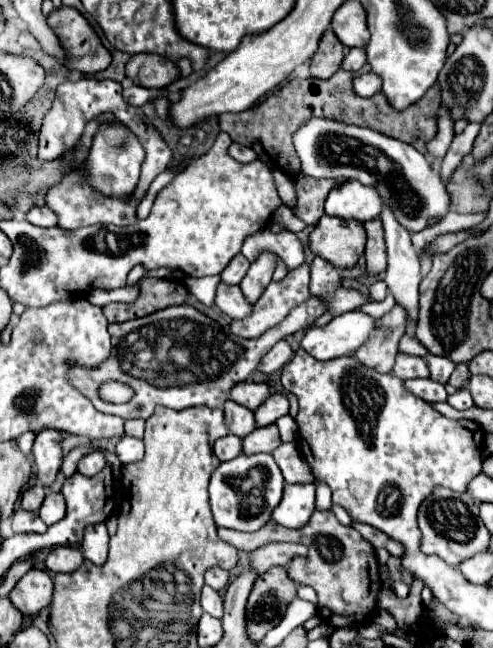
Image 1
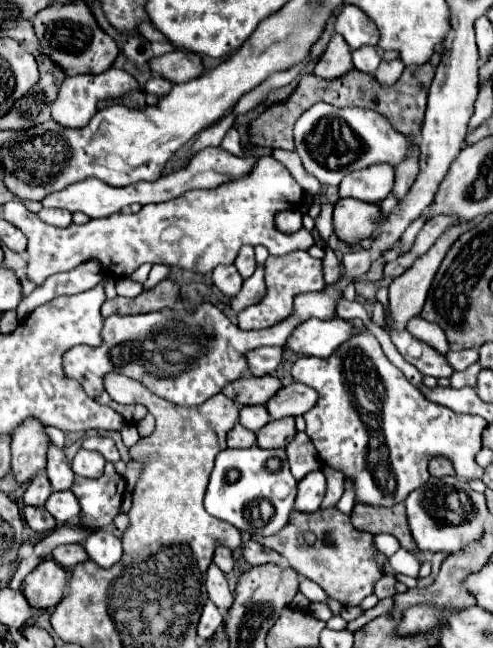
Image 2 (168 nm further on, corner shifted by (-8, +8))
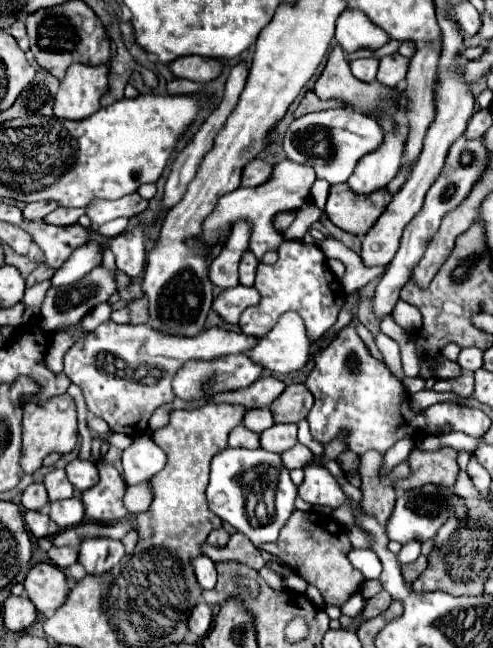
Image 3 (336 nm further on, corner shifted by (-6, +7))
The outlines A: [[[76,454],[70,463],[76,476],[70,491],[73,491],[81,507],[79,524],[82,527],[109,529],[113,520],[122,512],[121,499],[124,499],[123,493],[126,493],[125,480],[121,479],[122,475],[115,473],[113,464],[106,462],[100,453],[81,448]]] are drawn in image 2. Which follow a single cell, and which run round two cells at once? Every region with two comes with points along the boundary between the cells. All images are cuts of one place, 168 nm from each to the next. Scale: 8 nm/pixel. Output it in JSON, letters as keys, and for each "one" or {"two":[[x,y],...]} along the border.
{"A":{"two":[[106,462],[102,473],[96,478],[76,476]]}}

